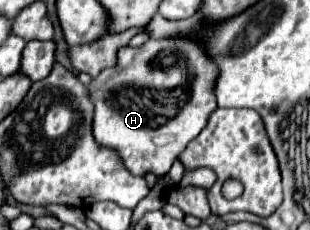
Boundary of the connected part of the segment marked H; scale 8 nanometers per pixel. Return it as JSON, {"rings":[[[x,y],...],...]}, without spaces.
{"rings":[[[160,38],[148,40],[138,48],[122,46],[118,50],[116,64],[102,70],[88,86],[90,102],[94,104],[92,136],[100,146],[116,150],[124,168],[132,176],[146,176],[148,172],[154,176],[164,176],[186,144],[206,126],[206,118],[216,110],[214,78],[216,66],[210,58],[206,58],[200,42]]]}

